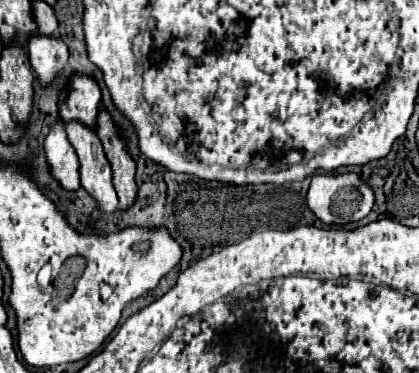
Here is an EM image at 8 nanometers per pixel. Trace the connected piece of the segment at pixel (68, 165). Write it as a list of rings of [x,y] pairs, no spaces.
[[[61,120],[55,122],[51,134],[45,138],[43,148],[51,176],[59,182],[63,190],[75,192],[79,188],[79,160],[75,158],[75,150],[71,150],[63,128],[65,124]]]

